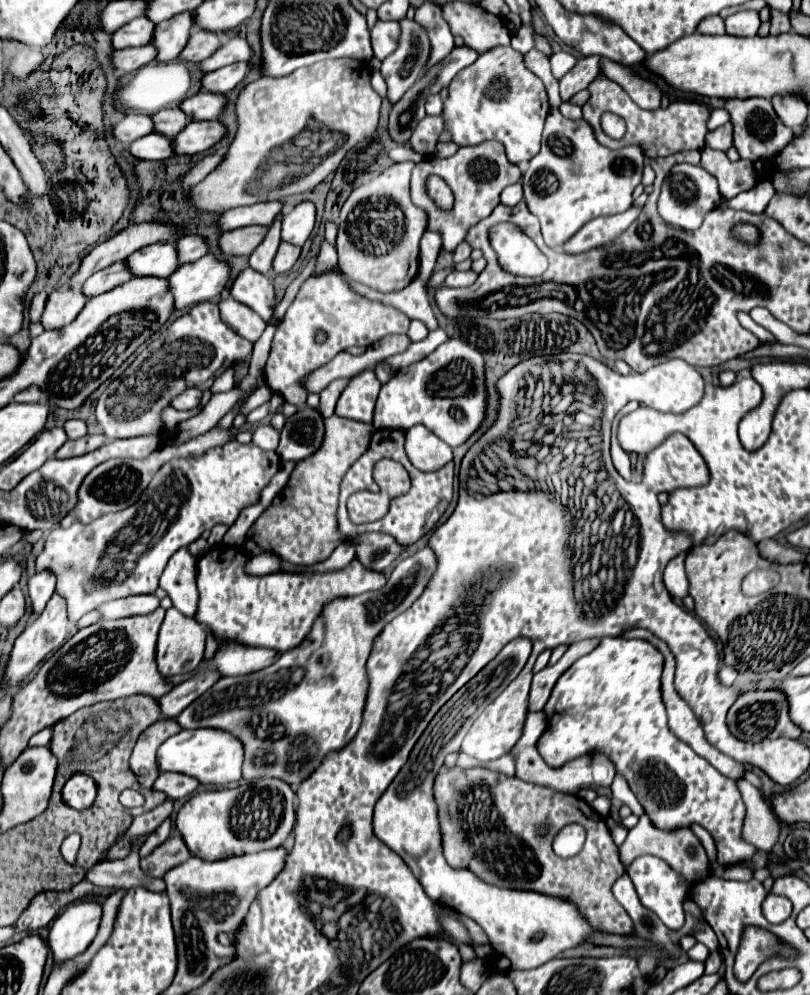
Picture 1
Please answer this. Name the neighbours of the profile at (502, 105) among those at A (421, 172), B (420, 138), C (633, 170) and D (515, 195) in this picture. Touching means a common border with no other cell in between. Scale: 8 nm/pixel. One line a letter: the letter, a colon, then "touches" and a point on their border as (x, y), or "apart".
A: touches (499, 143)
B: touches (443, 120)
C: touches (540, 139)
D: apart

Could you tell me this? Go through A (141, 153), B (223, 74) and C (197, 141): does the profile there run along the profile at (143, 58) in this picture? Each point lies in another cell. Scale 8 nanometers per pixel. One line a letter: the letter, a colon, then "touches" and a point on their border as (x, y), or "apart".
A: apart
B: apart
C: apart

